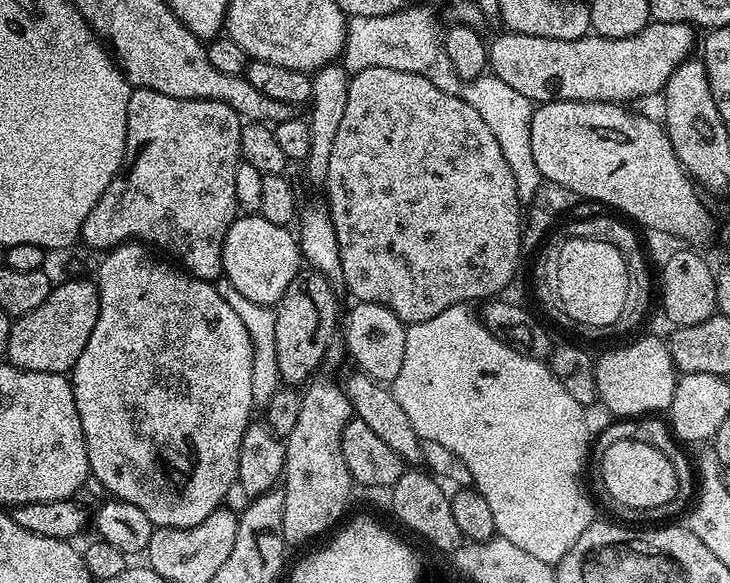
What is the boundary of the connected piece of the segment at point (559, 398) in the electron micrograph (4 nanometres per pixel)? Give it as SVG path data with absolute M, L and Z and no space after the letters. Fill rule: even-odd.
M455 304L442 310L442 314L434 314L434 318L426 322L407 325L402 366L397 376L392 379L390 387L394 398L398 398L398 403L402 405L403 412L410 417L410 422L421 441L429 440L438 446L446 446L453 454L458 454L462 462L466 462L474 488L486 498L487 505L494 514L495 535L514 542L519 549L526 550L540 561L555 566L568 553L570 546L574 546L574 542L582 538L582 530L586 530L586 526L590 526L594 519L592 504L588 501L583 486L580 485L580 471L583 470L584 459L588 456L588 420L584 417L586 408L574 400L573 395L562 386L560 379L552 373L552 369L545 361L535 360L526 354L518 354L518 350L494 338L494 334L490 334L483 319L477 313L475 316L470 309L468 304Z

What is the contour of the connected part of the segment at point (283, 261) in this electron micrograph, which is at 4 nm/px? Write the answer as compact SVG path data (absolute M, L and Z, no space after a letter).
M259 214L237 215L222 246L223 279L229 280L234 290L250 298L250 302L275 306L302 268L297 237L288 231L285 225L266 222Z

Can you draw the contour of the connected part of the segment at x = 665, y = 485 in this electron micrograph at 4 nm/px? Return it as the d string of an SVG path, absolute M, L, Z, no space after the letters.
M637 440L611 441L612 445L600 456L600 480L612 500L617 500L624 508L648 508L666 506L677 499L674 466L662 450L654 450L646 442Z

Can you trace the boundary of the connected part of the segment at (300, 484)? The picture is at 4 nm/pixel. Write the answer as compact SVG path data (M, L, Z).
M313 379L303 389L302 410L298 413L298 422L284 440L282 489L285 496L285 512L282 514L282 530L284 543L288 546L304 544L307 540L322 535L327 528L335 529L345 519L344 511L348 508L348 499L352 496L352 488L354 489L350 470L346 470L346 458L342 458L342 430L346 430L349 420L353 419L352 403L337 381L335 384L332 380L320 379Z

